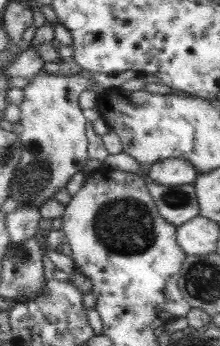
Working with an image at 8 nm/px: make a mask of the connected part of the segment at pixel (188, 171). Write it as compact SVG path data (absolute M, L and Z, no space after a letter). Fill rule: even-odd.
M172 157L154 162L150 169L146 169L148 177L158 185L193 184L198 173L186 159Z

